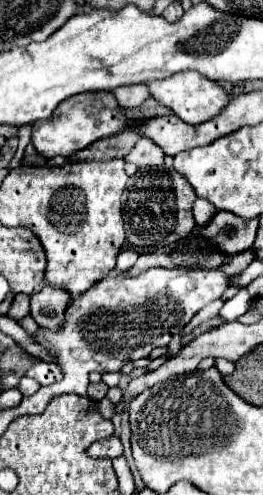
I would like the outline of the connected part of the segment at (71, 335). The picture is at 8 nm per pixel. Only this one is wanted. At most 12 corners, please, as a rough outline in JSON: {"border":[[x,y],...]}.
{"border":[[223,270],[113,274],[37,342],[61,394],[167,346]]}

